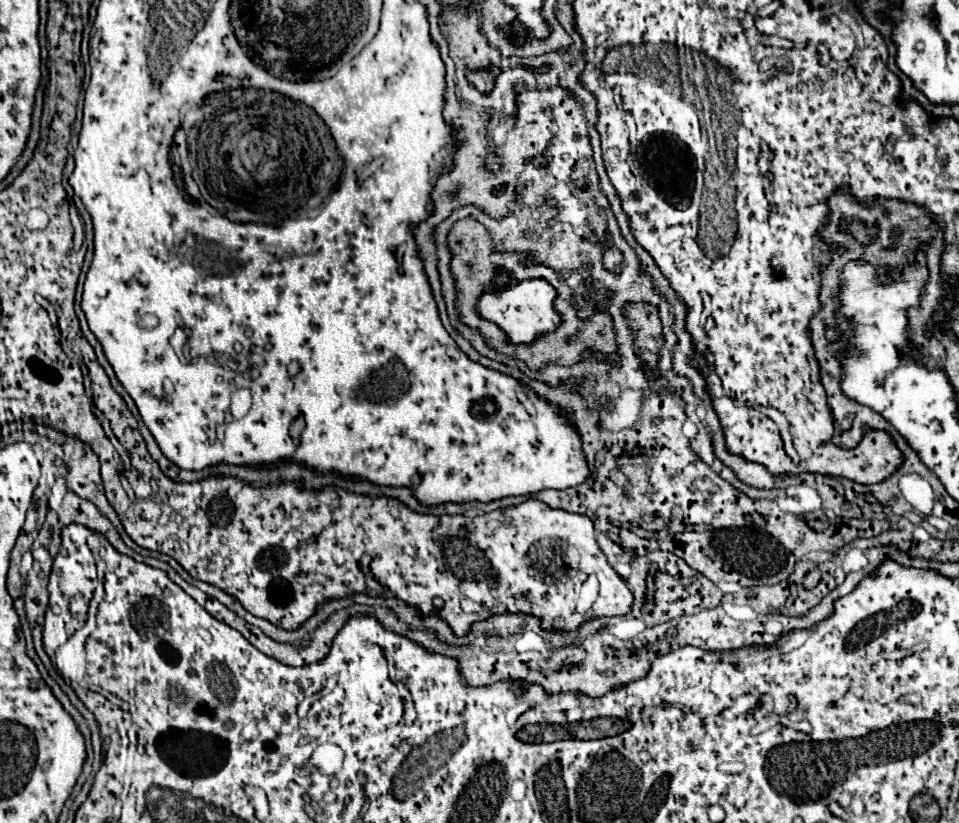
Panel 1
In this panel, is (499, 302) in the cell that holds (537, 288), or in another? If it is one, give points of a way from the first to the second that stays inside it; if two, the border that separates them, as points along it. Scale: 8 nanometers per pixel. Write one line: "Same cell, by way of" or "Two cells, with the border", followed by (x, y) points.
Same cell, by way of (518, 295)

